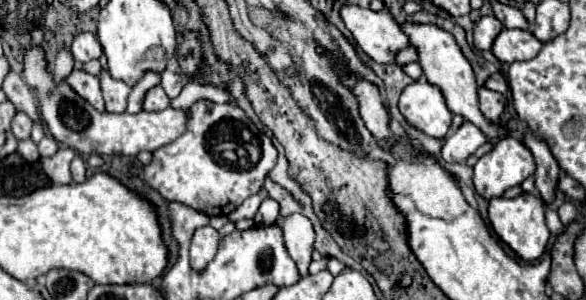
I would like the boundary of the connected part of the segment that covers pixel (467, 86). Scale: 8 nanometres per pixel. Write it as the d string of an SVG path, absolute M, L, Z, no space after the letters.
M404 23L402 25L404 33L410 37L410 43L412 47L418 49L418 55L420 55L420 65L424 69L424 75L426 79L440 87L440 91L444 93L444 99L446 99L446 105L452 113L456 115L462 115L466 121L478 125L482 129L482 133L488 137L488 139L498 139L498 137L506 137L508 135L508 129L498 125L498 123L492 123L488 121L482 111L478 109L478 83L476 83L476 77L474 77L474 71L470 67L470 63L466 61L466 57L462 55L462 51L458 49L454 37L450 33L446 33L444 29L438 29L436 25L414 25L414 23Z

